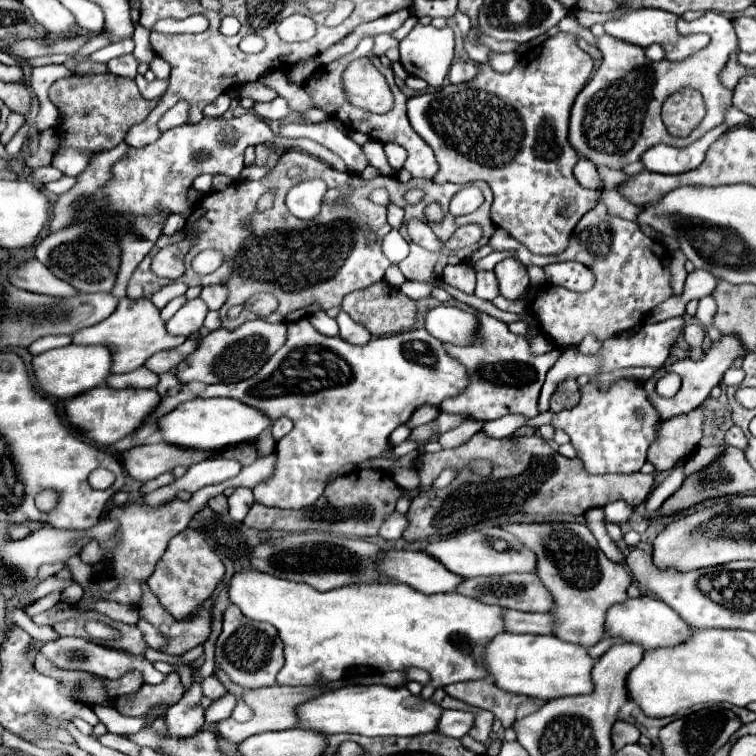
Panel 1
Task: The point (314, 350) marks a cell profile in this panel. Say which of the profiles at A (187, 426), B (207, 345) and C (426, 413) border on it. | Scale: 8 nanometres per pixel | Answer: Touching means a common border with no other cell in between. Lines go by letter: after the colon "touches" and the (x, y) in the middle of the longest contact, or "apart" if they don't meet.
A: touches (241, 402)
B: touches (259, 369)
C: touches (420, 406)

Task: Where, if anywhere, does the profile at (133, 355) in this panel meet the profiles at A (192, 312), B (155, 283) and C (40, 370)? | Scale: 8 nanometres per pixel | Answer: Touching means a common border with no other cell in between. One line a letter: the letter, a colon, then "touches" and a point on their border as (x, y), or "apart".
A: touches (173, 334)
B: touches (137, 298)
C: touches (97, 344)

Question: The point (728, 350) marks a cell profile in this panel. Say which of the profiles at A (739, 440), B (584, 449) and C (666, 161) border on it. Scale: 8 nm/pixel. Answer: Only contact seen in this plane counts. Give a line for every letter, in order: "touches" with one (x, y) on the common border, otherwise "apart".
A: apart
B: touches (650, 402)
C: apart

